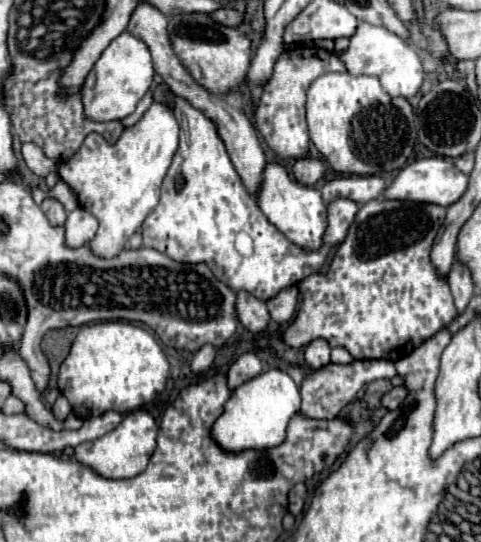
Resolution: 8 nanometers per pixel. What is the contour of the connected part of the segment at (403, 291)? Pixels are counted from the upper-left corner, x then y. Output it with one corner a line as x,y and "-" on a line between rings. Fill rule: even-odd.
376,198
360,206
344,242
338,246
330,270
322,276
308,276
298,284
302,292
302,308
296,314
296,320
284,332
284,342
300,348
310,342
324,338
330,348
342,346
356,360
390,360
396,362
408,356
412,350
432,338
436,332
446,328
456,316
458,310
452,302
448,280
438,278
438,270
430,260
432,242
444,224
446,208
438,204
406,202
406,200
384,200

